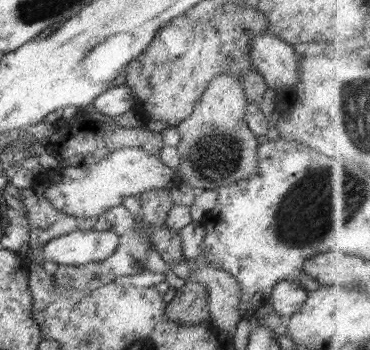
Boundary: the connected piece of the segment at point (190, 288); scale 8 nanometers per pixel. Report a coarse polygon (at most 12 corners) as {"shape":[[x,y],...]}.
{"shape":[[190,278],[165,307],[181,325],[210,318],[207,291]]}

